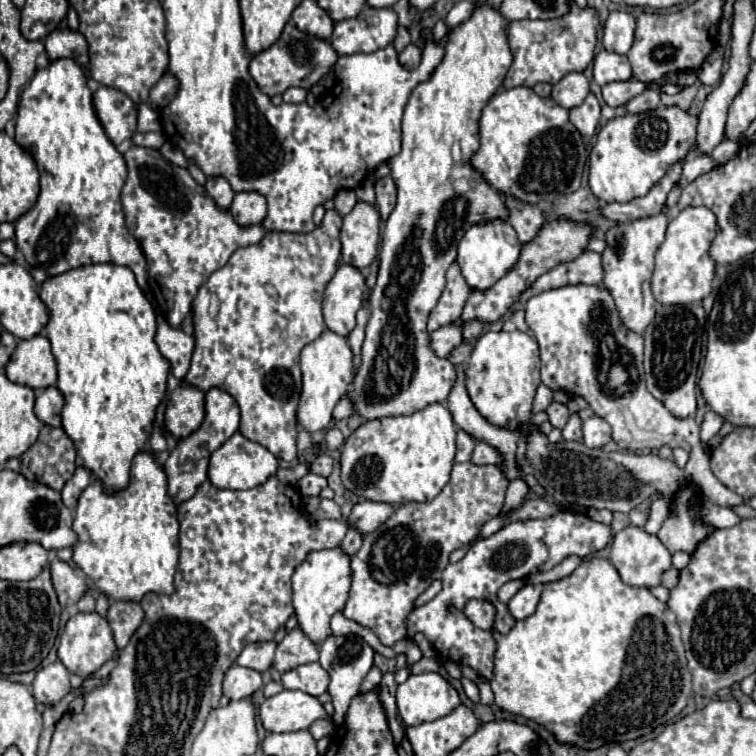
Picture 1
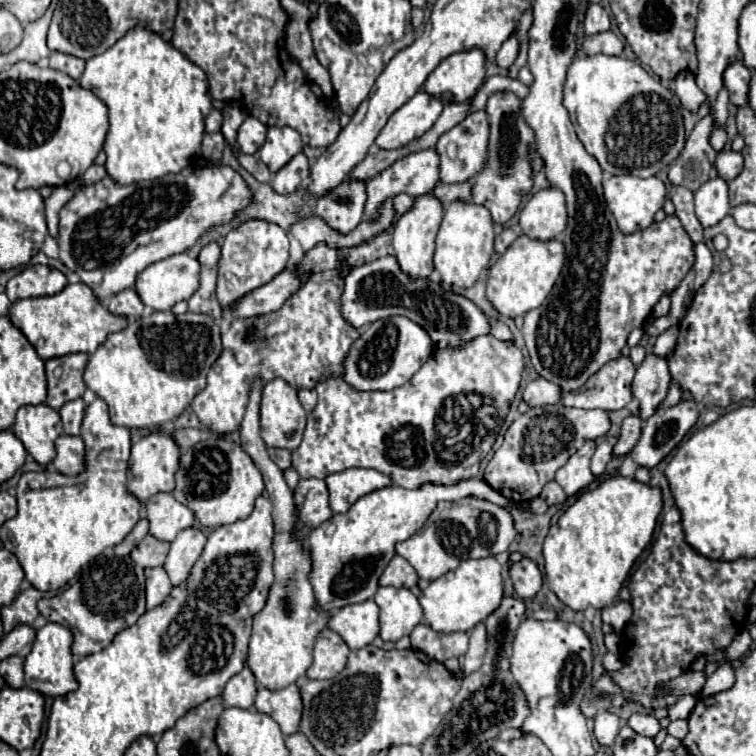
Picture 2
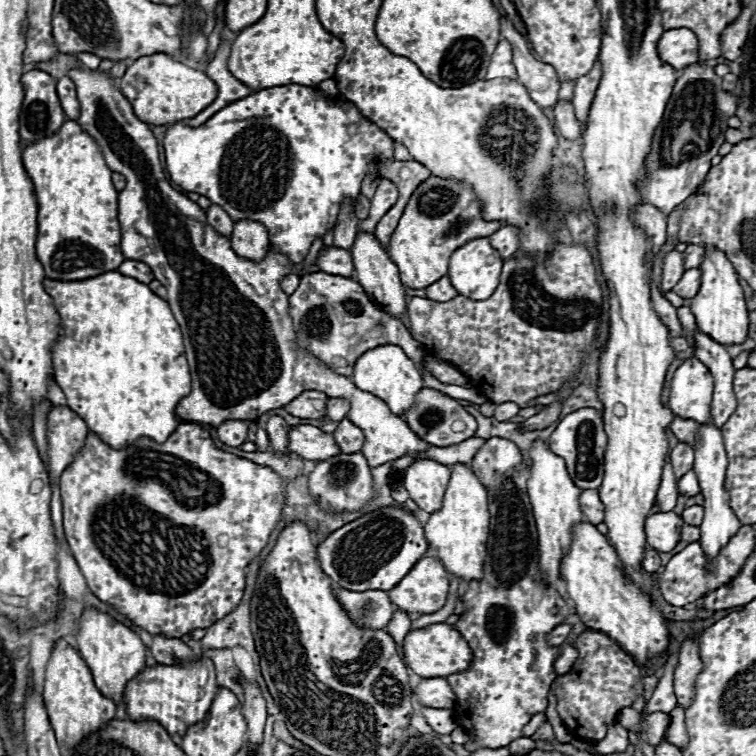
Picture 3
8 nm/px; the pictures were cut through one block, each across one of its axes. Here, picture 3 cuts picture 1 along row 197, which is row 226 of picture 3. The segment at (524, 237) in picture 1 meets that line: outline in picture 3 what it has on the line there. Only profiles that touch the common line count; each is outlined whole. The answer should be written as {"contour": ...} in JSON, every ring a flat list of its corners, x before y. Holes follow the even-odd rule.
{"contour":[[502,226,490,236,490,244,500,252,502,260,512,258,512,254,518,250,518,242,520,242,520,232,518,228,512,228,512,226]]}

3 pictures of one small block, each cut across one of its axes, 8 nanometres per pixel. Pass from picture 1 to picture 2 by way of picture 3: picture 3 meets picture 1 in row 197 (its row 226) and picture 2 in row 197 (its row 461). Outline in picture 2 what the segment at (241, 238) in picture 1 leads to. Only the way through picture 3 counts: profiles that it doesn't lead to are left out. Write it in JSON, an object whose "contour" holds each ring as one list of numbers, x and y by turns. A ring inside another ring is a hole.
{"contour":[[422,150,416,154,410,154,406,158,396,160,390,168,380,172,376,178,366,182,366,210,364,210,364,220,378,220,380,218,380,208,384,206,386,200,398,196,398,194,410,194,410,196,426,196,426,192,432,192,434,186,438,184,438,154,436,150]]}

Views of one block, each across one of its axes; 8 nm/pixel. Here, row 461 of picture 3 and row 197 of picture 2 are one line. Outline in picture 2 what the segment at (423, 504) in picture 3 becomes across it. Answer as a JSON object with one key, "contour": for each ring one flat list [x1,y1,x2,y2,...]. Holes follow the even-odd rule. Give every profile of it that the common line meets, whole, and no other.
{"contour":[[418,196,412,210,402,214,400,220,396,222,394,228,394,252,396,252,396,260,402,268,402,272,406,272,406,276,410,276,410,280,418,280,418,278,428,278,432,274,432,256,434,256,434,238,438,232,438,226,442,222,442,204,432,196]]}

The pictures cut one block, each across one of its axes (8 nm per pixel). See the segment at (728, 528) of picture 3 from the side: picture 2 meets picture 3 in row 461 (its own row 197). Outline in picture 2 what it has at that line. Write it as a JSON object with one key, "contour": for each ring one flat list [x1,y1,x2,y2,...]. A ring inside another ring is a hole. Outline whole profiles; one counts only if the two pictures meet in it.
{"contour":[[722,178,708,180,694,192,696,202,696,216,704,228,710,228,718,224,728,212,728,186]]}

